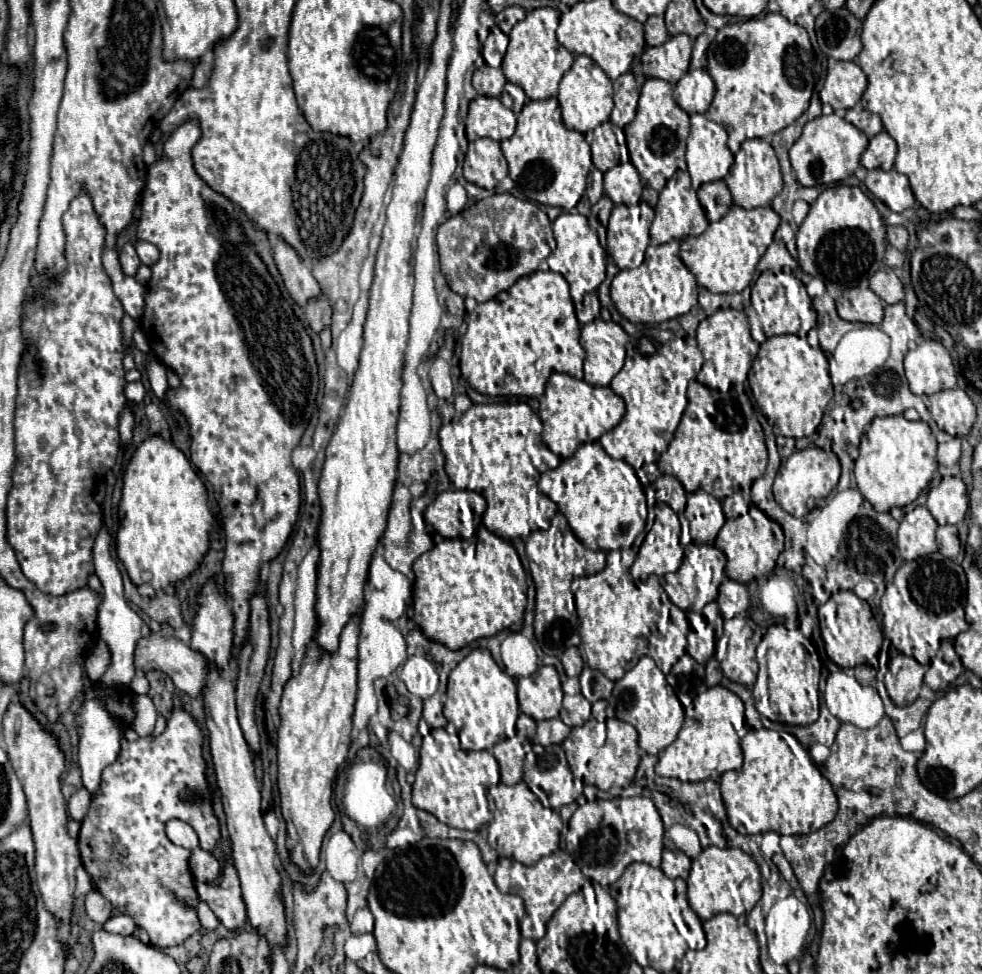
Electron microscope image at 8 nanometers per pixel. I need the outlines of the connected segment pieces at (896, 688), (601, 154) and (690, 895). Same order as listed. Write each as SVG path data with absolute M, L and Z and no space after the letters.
M899 654L890 659L884 683L891 700L897 706L909 706L919 698L928 666L920 664L913 656Z
M607 121L593 130L593 136L595 138L591 142L591 158L595 168L607 172L617 164L630 161L623 129Z
M705 848L692 860L691 874L687 878L687 900L701 920L709 920L711 914L729 912L733 916L749 914L761 898L761 870L757 862L739 848Z

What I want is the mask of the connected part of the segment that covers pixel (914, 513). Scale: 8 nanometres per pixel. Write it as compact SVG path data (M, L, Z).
M925 506L911 508L901 520L897 534L897 546L901 556L905 560L915 560L933 554L937 550L935 530L937 530L937 522Z

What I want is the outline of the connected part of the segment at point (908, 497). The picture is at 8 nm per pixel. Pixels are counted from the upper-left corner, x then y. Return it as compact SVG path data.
M885 416L875 418L869 430L861 436L859 458L855 460L857 488L877 512L889 512L893 506L903 508L911 504L931 482L931 476L937 470L937 459L943 456L948 458L951 452L954 454L954 448L957 452L957 444L960 452L961 438L940 431L932 416L931 424L928 425L930 428L921 420L911 422L903 416Z

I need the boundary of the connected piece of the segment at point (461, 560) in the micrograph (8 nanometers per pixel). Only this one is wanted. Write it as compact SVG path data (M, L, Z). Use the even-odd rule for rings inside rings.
M483 528L483 540L475 538L465 544L461 538L443 540L415 560L413 572L414 620L429 640L441 642L451 650L459 650L479 638L491 638L523 620L526 571L517 550L487 528Z

